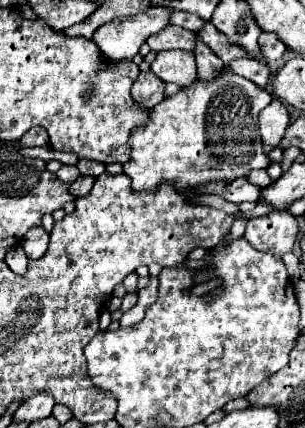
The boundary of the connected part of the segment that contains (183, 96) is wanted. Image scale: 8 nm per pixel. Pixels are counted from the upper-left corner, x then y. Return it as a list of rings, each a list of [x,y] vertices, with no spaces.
[[[229,69],[217,75],[213,83],[197,81],[195,85],[181,89],[177,95],[165,97],[165,101],[151,109],[149,123],[141,129],[135,129],[129,139],[131,159],[123,165],[123,173],[131,179],[131,189],[135,193],[155,193],[163,183],[173,183],[175,191],[185,201],[193,201],[203,195],[197,191],[203,185],[211,181],[225,181],[229,185],[233,179],[243,175],[241,165],[259,165],[259,169],[265,169],[271,161],[263,155],[257,115],[271,101],[273,97],[269,91],[253,85],[245,77],[237,77]]]

